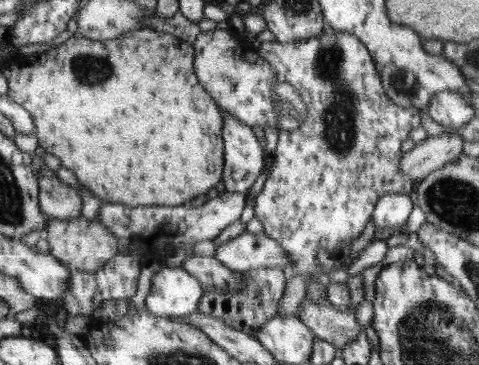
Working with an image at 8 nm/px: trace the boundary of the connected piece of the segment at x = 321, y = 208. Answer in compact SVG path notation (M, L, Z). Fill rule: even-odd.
M328 24L323 32L318 36L312 38L303 38L296 42L283 43L278 40L263 42L258 48L260 54L267 58L270 65L274 67L277 77L282 82L288 82L291 84L296 92L300 94L302 102L306 104L307 114L304 116L304 121L300 123L300 127L292 130L280 130L280 136L278 136L278 146L276 146L276 152L274 152L274 164L269 168L270 177L264 185L264 190L256 198L255 204L255 218L258 219L264 226L264 234L270 238L277 240L280 246L291 256L291 262L293 262L292 268L289 269L288 276L292 276L295 273L320 273L322 266L318 262L318 250L326 250L329 253L333 252L339 246L341 241L353 240L358 238L368 222L370 217L373 217L376 206L379 205L380 198L387 197L387 194L406 194L412 192L412 189L416 189L416 183L412 181L412 178L402 173L402 144L404 140L408 139L408 134L412 128L418 128L422 125L423 117L418 114L415 107L404 108L398 106L392 99L391 95L387 93L384 87L382 75L379 73L379 69L376 66L375 59L372 58L371 51L368 47L351 32L343 32L342 30L334 30Z

